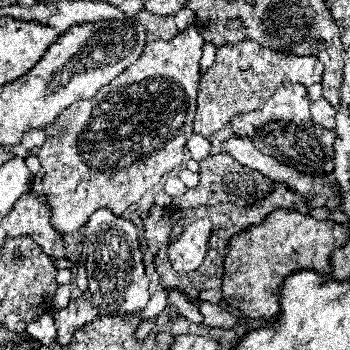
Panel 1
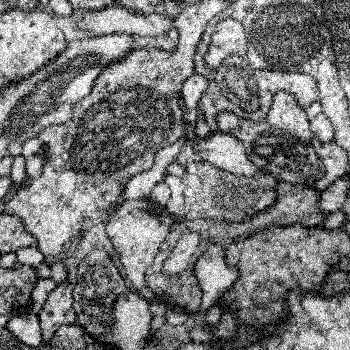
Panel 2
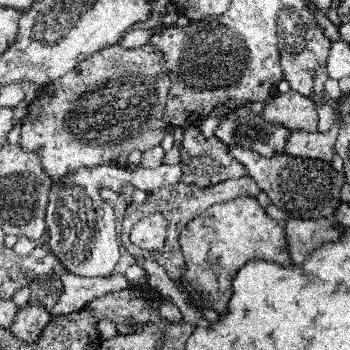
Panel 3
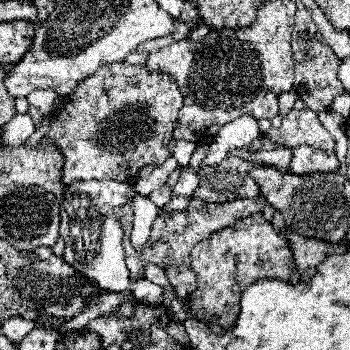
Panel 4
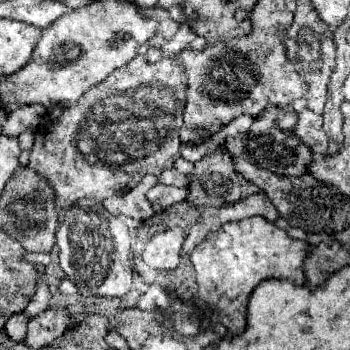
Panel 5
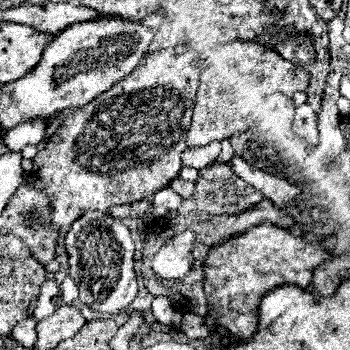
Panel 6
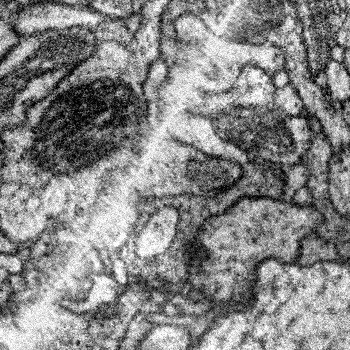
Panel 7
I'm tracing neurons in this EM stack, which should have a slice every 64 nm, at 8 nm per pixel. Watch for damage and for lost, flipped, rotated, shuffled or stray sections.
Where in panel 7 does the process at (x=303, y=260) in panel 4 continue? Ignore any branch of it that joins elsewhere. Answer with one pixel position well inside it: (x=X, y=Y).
(x=314, y=249)

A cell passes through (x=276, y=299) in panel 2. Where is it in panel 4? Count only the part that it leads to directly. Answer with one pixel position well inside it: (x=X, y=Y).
(x=228, y=262)

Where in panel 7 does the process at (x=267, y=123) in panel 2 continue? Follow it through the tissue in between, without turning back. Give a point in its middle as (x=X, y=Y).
(x=246, y=117)

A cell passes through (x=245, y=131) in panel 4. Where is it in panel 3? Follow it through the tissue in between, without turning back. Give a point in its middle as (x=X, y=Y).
(x=209, y=126)

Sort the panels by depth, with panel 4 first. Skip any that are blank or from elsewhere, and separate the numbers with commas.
4, 3, 5, 6, 1, 7, 2

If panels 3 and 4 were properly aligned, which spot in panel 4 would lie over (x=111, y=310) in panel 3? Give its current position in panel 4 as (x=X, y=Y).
(x=122, y=326)

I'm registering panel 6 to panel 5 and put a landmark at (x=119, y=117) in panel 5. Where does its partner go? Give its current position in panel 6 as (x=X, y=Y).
(x=124, y=122)

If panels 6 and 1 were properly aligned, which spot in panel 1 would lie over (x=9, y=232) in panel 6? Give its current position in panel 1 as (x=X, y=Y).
(x=18, y=231)

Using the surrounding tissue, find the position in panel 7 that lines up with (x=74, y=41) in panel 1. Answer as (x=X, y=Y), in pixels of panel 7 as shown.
(x=28, y=42)

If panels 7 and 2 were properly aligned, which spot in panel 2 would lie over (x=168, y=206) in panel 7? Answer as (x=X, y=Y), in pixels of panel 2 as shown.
(x=192, y=226)

